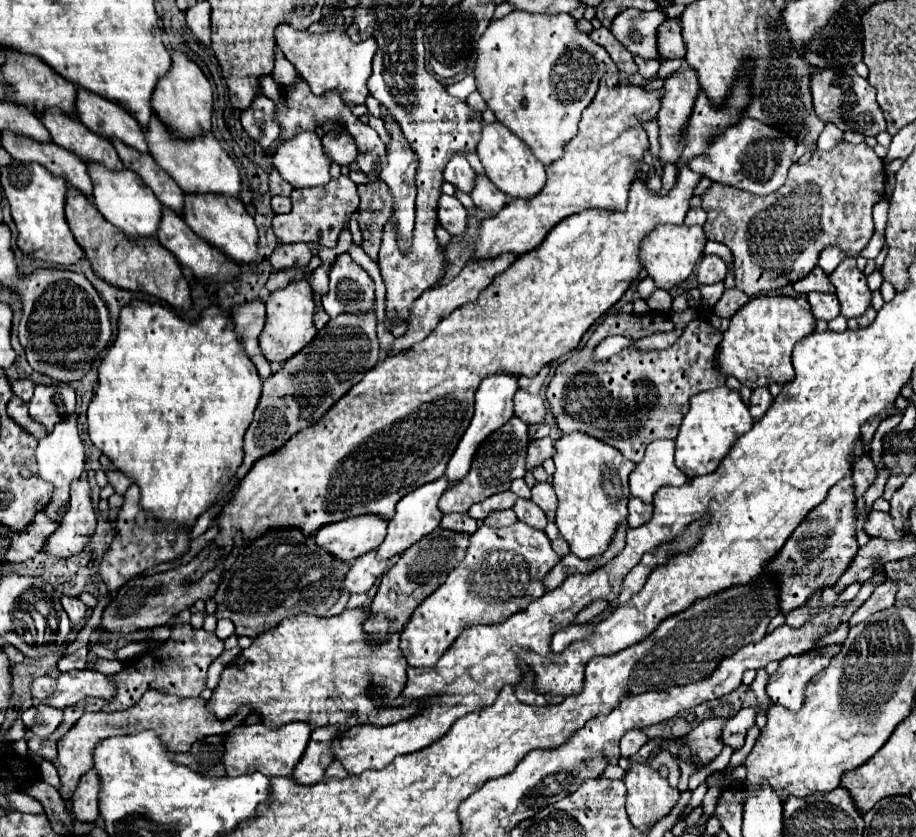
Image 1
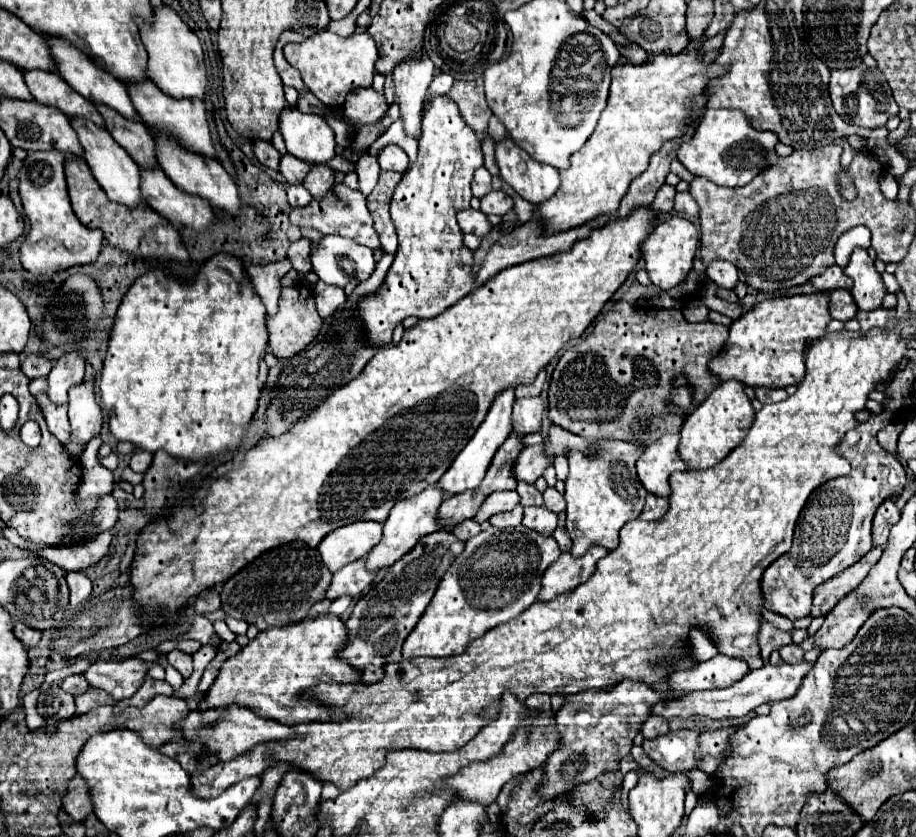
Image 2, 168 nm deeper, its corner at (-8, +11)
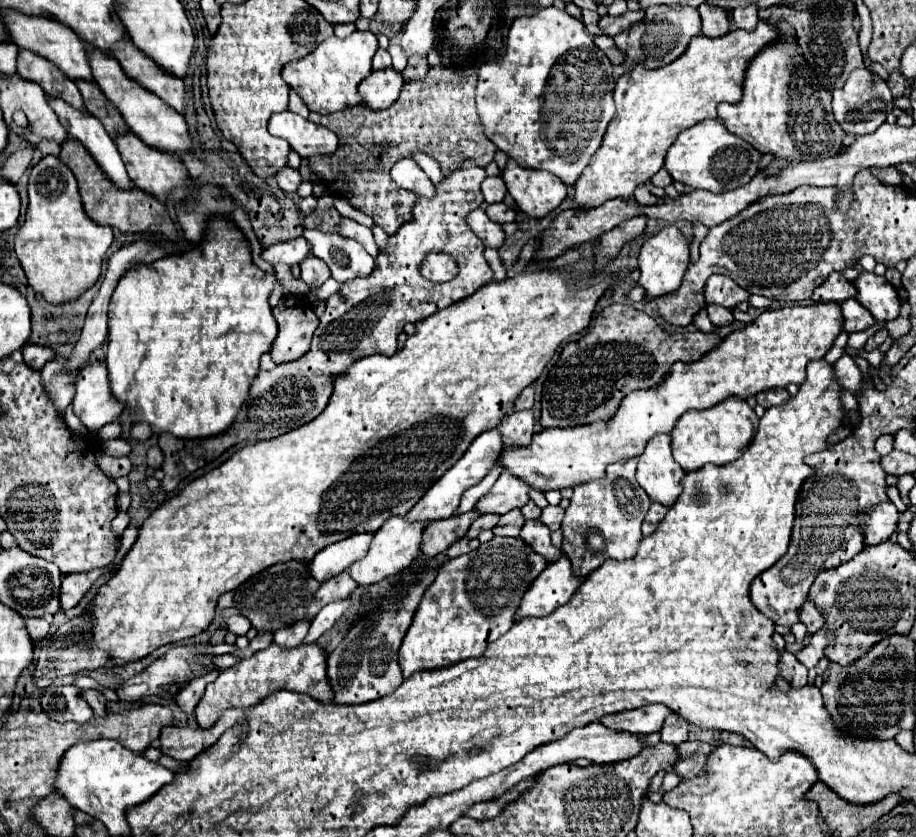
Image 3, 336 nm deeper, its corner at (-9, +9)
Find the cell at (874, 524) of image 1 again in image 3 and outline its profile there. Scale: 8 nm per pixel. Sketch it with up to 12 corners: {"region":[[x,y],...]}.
{"region":[[889,501],[869,511],[861,531],[865,545],[887,541],[897,529],[897,507]]}

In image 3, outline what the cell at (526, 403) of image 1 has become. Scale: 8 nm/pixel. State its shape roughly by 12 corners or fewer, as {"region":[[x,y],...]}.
{"region":[[515,411],[501,425],[505,445],[529,445],[533,411]]}

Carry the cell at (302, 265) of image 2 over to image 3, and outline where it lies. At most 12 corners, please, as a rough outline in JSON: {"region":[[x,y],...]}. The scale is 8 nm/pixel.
{"region":[[309,255],[301,263],[301,279],[321,287],[331,271],[325,261]]}

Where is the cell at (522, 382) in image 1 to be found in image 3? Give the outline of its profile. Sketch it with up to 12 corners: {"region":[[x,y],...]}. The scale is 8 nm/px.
{"region":[[533,387],[521,391],[515,399],[515,411],[531,409],[533,405]]}

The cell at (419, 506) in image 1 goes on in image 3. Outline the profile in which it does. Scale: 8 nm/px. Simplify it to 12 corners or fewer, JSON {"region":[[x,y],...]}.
{"region":[[399,515],[349,567],[361,587],[401,573],[421,553],[423,523]]}

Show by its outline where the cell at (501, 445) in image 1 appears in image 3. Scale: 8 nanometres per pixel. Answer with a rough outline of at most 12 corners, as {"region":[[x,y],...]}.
{"region":[[477,511],[433,521],[425,527],[421,551],[445,553],[465,537]]}

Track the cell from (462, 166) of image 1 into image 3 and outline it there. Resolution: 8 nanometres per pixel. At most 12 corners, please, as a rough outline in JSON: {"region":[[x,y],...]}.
{"region":[[487,177],[481,189],[487,203],[499,203],[507,193],[501,177]]}

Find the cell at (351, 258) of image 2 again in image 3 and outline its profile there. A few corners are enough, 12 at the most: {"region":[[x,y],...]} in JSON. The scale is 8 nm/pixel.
{"region":[[305,231],[311,255],[335,281],[373,271],[373,257],[353,239]]}

